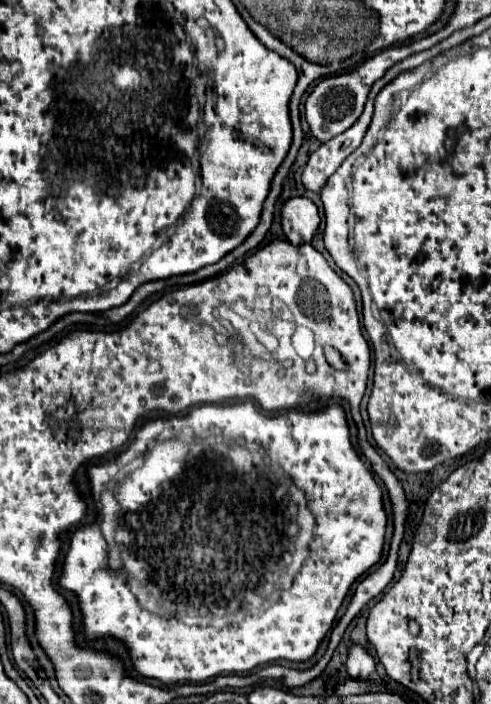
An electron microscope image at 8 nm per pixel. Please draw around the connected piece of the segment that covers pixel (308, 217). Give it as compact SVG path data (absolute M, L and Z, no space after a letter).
M291 197L281 205L281 227L293 245L311 241L319 221L319 211L307 197Z

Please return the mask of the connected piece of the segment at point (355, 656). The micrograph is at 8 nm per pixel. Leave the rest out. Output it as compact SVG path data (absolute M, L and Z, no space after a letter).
M351 645L349 657L347 657L347 673L355 679L367 679L375 671L375 661L371 653L363 645Z

